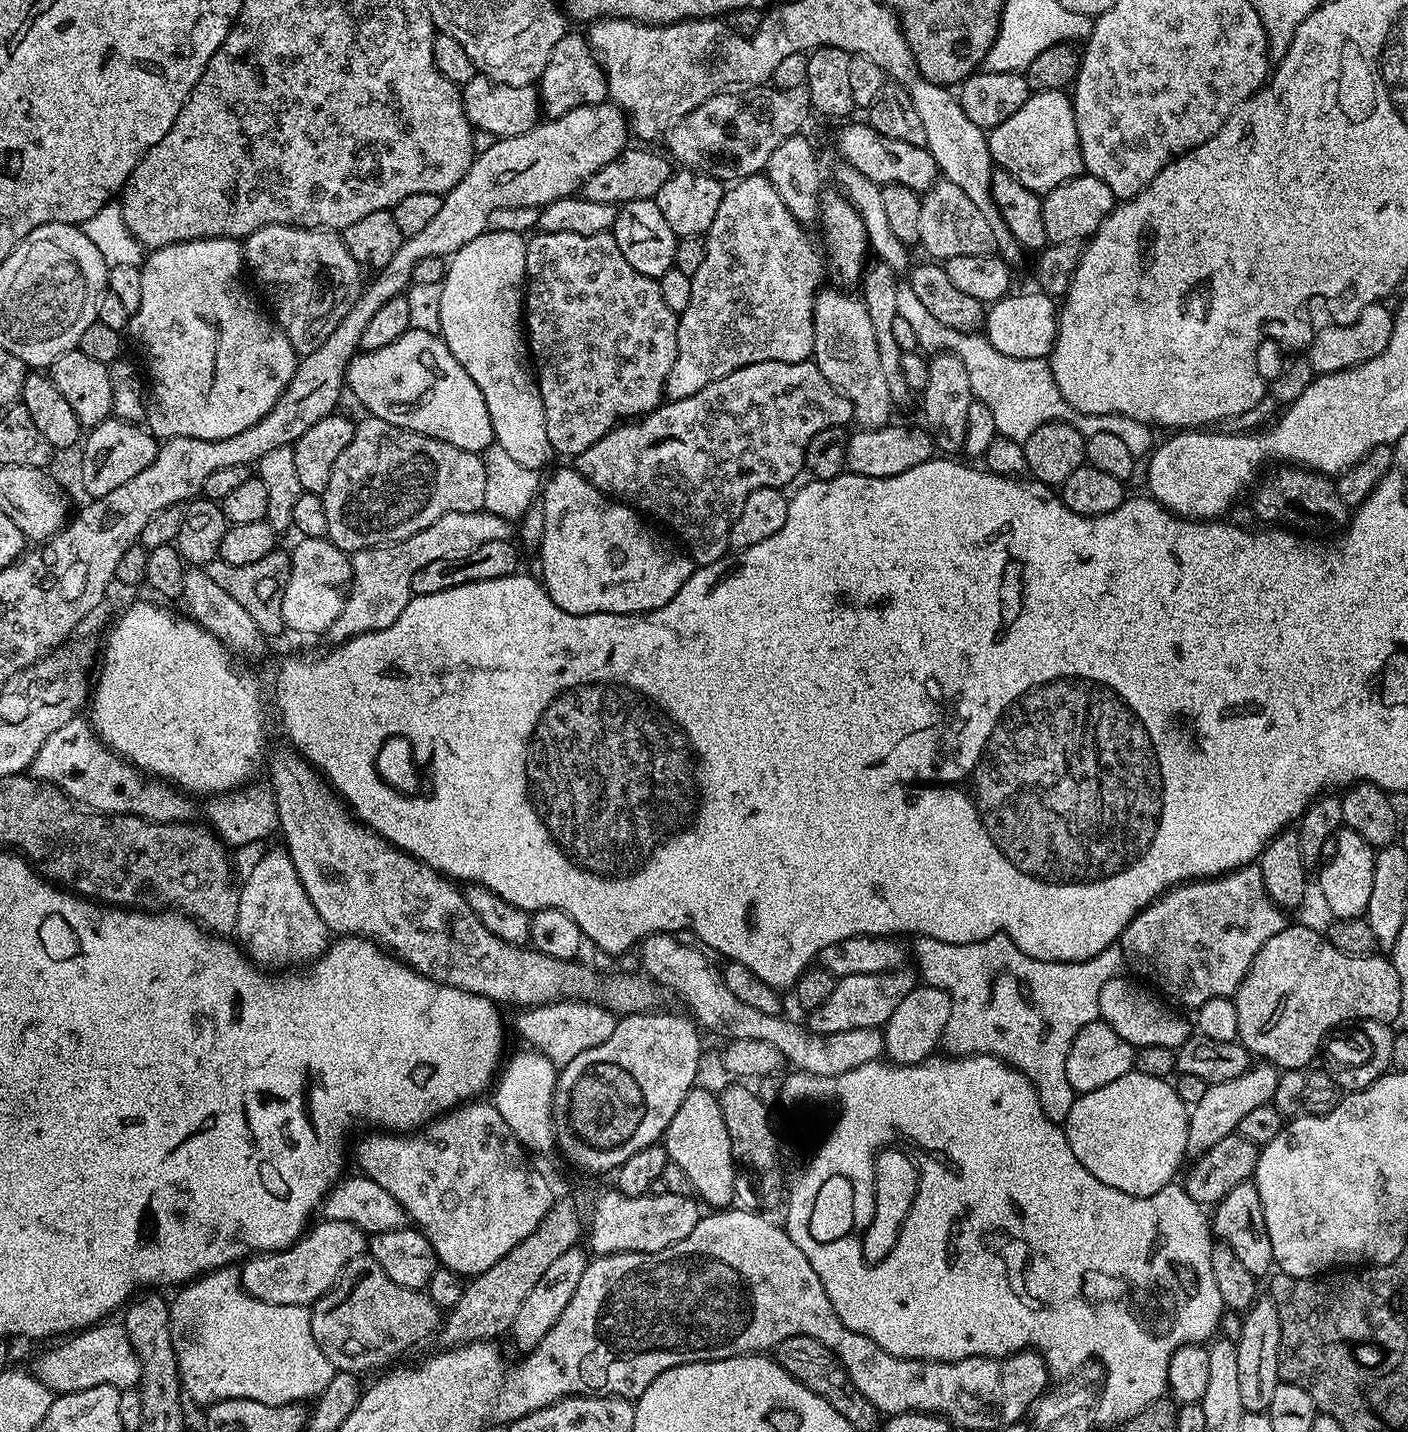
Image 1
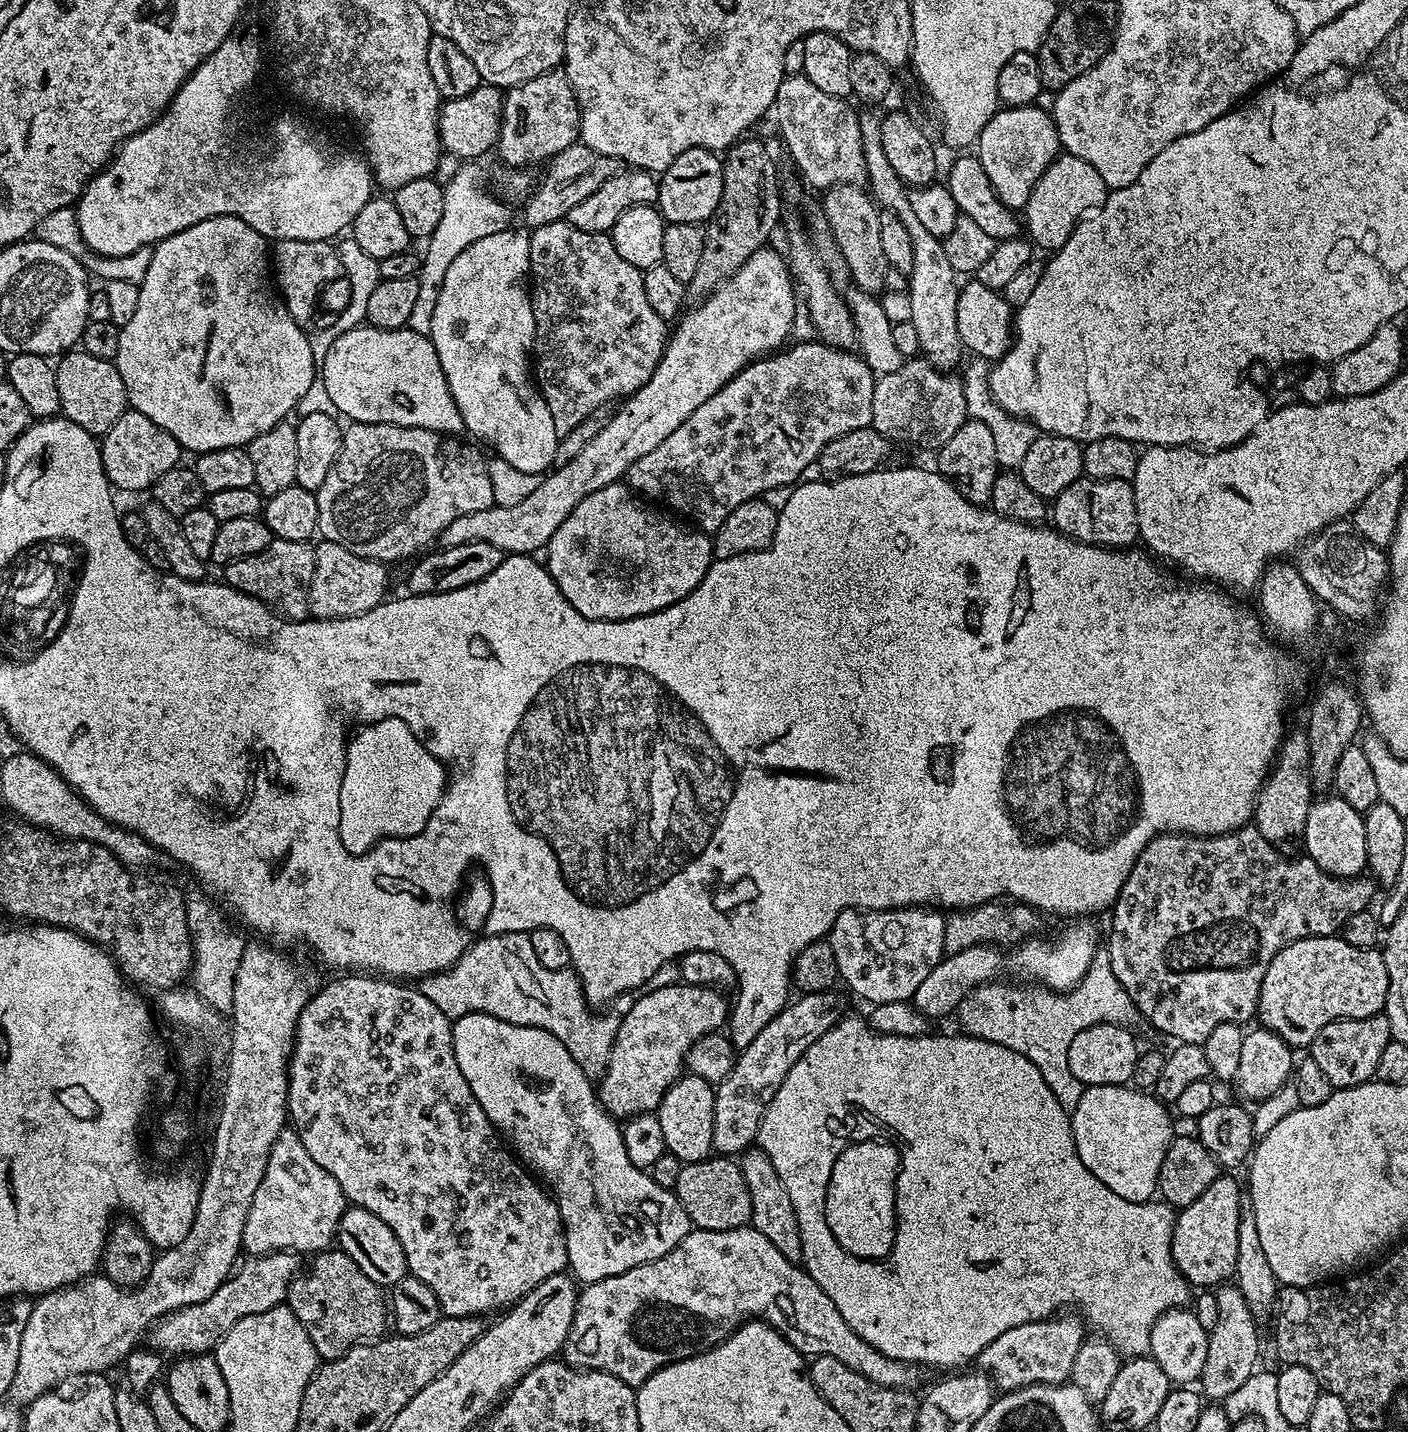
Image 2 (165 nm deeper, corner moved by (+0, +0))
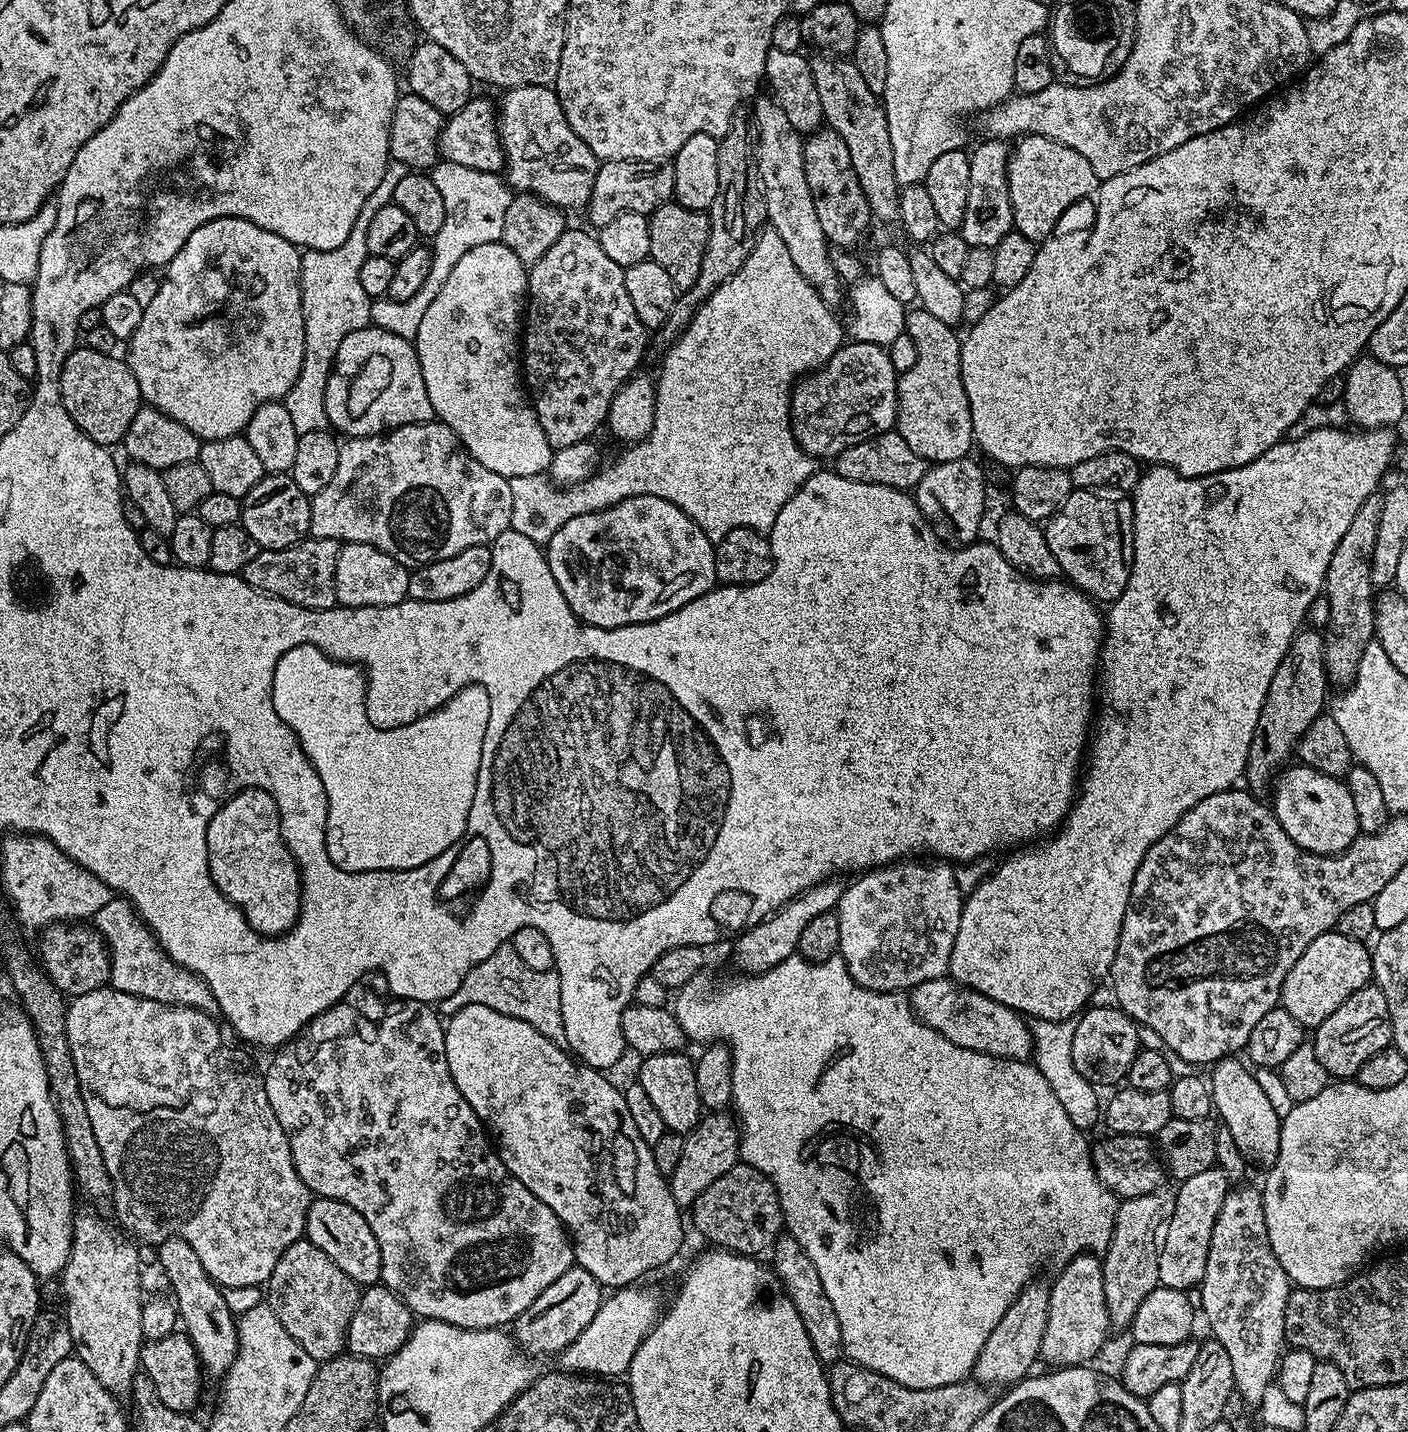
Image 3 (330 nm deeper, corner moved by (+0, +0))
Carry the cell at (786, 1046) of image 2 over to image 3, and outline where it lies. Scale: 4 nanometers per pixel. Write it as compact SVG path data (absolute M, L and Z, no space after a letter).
M722 1111L708 1112L700 1123L685 1135L686 1146L682 1150L682 1158L678 1162L674 1174L667 1177L668 1188L672 1192L676 1204L691 1206L698 1198L698 1194L702 1194L702 1190L706 1190L706 1186L711 1186L717 1178L722 1178L722 1174L726 1174L726 1170L741 1163L741 1131L737 1117L727 1111Z

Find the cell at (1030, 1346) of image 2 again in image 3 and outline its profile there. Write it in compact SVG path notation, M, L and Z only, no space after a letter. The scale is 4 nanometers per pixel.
M1096 1254L1076 1256L1071 1262L1055 1273L1056 1281L1050 1284L1050 1310L1046 1314L1046 1334L1042 1334L1040 1360L1056 1368L1075 1368L1087 1365L1104 1348L1108 1340L1110 1325L1106 1310L1106 1286L1104 1285L1104 1265Z

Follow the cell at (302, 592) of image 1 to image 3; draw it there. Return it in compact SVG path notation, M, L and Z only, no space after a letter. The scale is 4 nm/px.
M344 544L338 554L338 566L334 566L334 590L336 591L337 605L345 608L385 608L401 604L408 599L409 569L400 564L390 554L378 550L374 546L365 544Z

